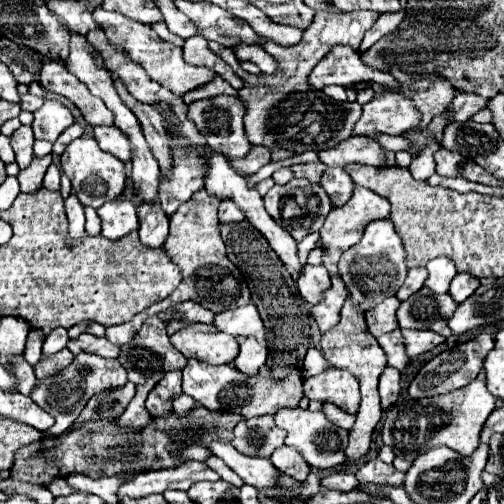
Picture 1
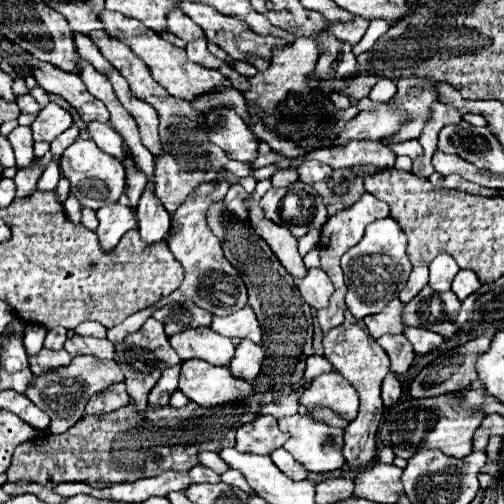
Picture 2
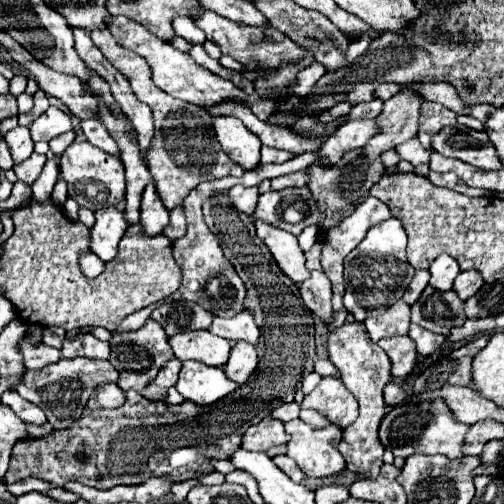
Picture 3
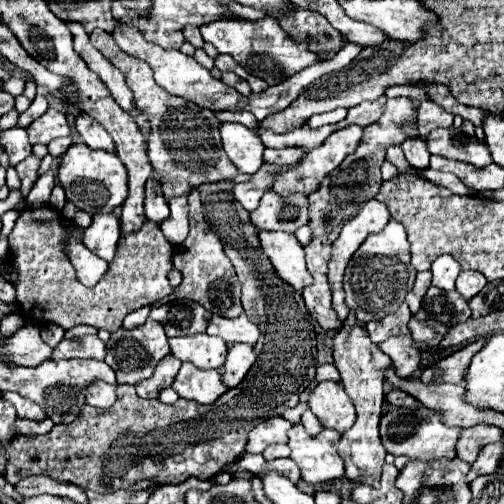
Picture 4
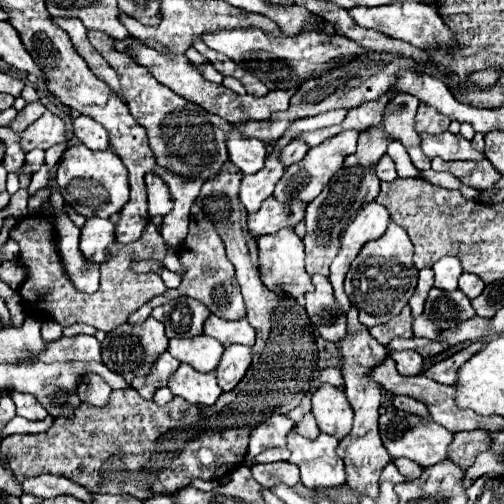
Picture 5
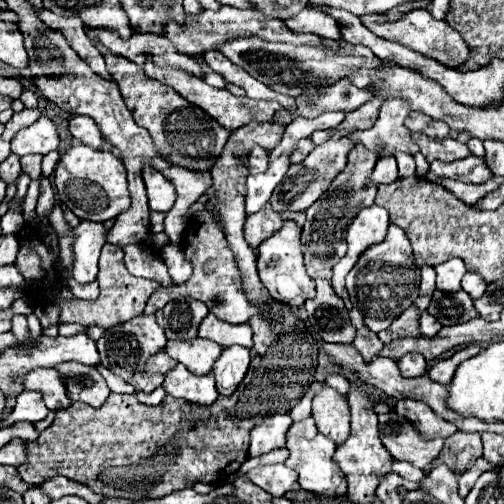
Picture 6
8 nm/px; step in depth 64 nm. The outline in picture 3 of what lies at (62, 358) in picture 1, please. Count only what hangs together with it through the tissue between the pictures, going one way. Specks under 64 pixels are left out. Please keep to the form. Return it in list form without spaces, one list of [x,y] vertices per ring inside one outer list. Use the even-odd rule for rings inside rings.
[[[26,334],[20,342],[18,342],[18,348],[22,352],[22,358],[24,358],[24,366],[28,370],[40,370],[56,360],[60,360],[60,350],[56,348],[50,348],[42,342],[34,342],[30,338],[30,334]]]

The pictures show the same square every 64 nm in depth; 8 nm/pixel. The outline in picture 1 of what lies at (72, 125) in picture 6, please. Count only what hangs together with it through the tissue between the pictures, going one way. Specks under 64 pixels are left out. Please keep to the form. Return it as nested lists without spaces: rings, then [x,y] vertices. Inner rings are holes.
[[[94,126],[94,140],[104,152],[118,160],[130,160],[130,140],[116,126]]]

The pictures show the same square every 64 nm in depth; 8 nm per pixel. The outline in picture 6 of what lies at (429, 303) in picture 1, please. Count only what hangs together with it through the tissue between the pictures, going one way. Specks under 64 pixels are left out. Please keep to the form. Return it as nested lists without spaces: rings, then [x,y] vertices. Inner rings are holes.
[[[436,290],[432,296],[432,302],[428,306],[428,312],[442,324],[442,326],[452,326],[452,324],[462,324],[478,316],[474,308],[474,300],[464,292],[440,292]]]

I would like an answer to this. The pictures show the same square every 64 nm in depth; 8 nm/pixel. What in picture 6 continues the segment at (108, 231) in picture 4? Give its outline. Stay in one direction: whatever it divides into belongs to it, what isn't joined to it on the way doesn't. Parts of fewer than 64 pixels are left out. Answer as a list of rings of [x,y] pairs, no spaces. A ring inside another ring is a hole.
[[[84,220],[74,228],[74,264],[72,278],[80,284],[88,284],[98,276],[100,250],[106,244],[106,228],[100,222]]]

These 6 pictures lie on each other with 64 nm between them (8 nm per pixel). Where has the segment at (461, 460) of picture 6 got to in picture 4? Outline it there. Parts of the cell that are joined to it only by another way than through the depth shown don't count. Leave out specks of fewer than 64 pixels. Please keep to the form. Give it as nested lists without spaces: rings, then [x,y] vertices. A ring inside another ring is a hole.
[[[478,424],[476,428],[460,430],[460,438],[456,442],[456,456],[460,460],[472,464],[486,444],[498,442],[500,438],[502,438],[502,430],[496,428],[496,426]]]

